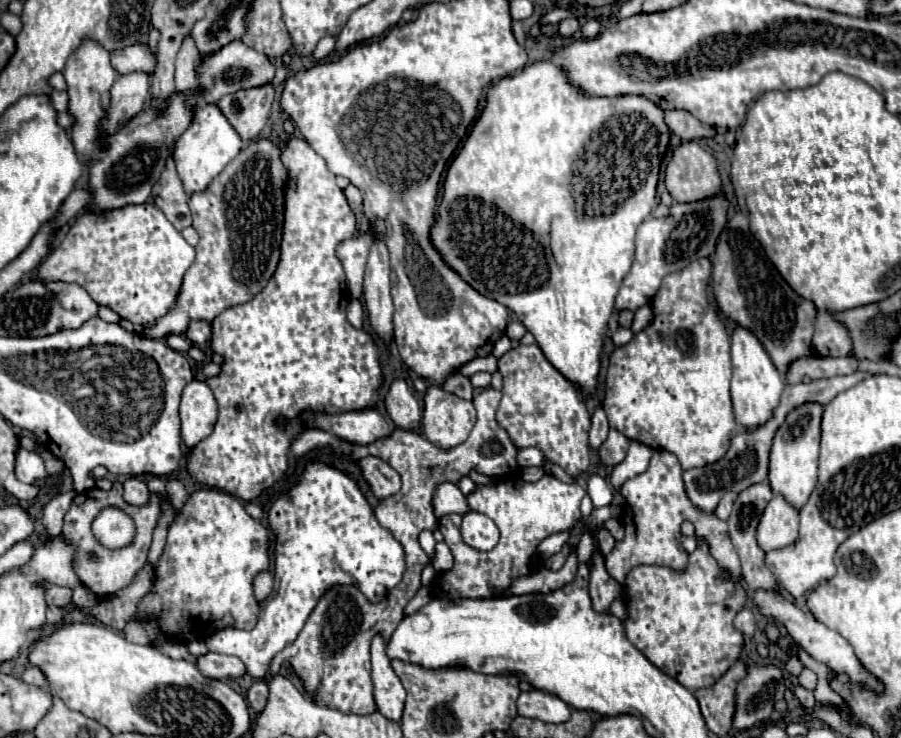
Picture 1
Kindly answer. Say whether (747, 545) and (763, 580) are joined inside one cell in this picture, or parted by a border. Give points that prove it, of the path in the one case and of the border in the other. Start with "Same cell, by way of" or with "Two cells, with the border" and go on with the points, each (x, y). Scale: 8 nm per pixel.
Same cell, by way of (748, 559), (755, 567)

